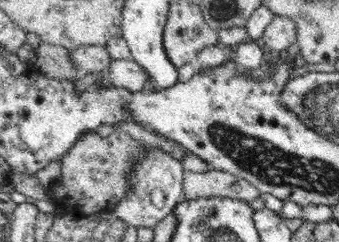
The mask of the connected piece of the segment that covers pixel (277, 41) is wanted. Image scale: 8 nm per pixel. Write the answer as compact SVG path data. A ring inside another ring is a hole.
M275 16L262 35L266 49L275 54L285 55L292 44L297 42L297 28L294 21L285 16Z

